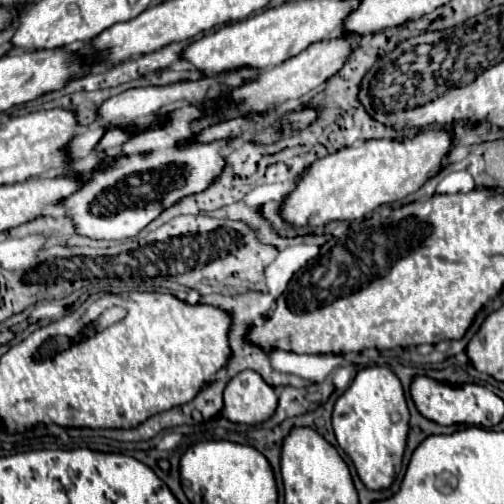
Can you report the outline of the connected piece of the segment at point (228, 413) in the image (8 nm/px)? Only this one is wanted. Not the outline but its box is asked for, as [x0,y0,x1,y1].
[223,371,277,425]

